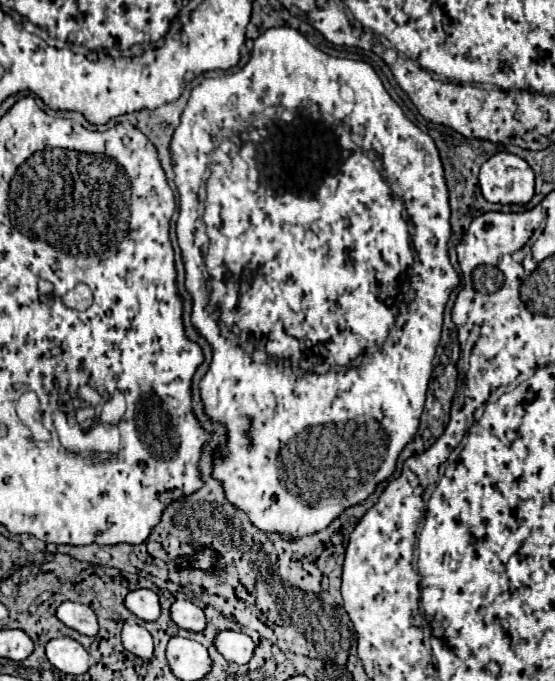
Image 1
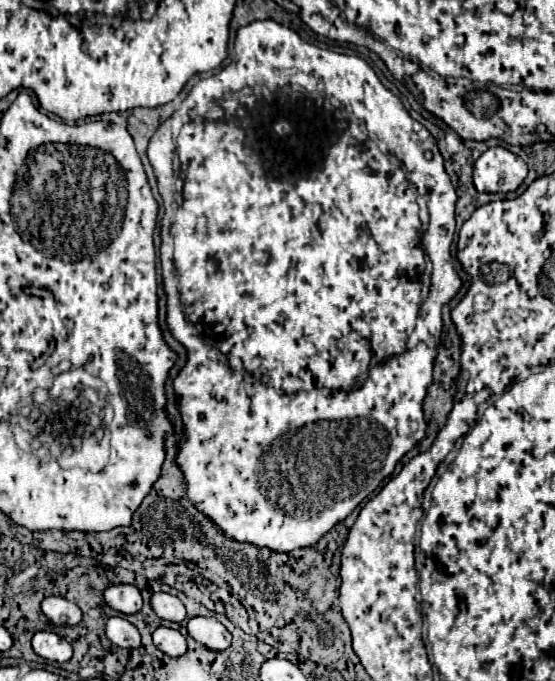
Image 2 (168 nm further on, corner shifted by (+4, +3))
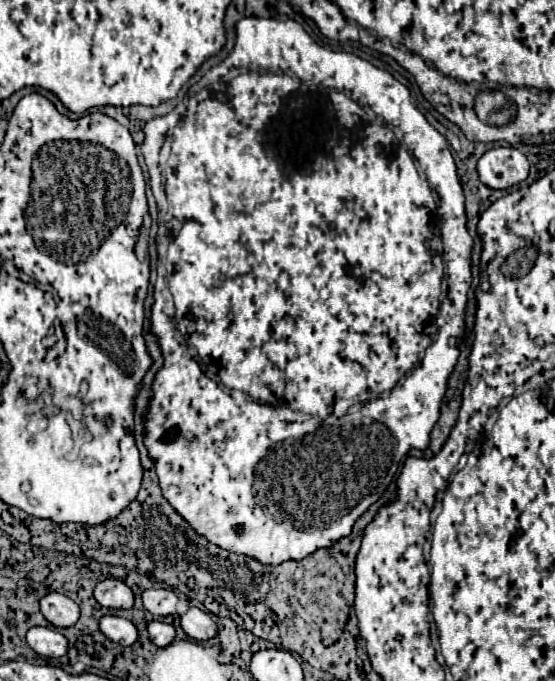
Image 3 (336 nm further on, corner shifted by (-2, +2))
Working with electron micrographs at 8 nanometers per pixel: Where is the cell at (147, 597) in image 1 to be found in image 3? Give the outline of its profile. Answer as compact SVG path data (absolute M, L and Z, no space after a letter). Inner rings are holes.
M106 578L98 582L94 588L94 598L98 600L98 604L106 608L132 608L134 606L132 590L116 578Z

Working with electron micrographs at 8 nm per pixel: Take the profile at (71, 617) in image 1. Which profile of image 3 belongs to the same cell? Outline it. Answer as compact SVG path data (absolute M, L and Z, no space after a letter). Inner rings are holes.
M52 592L46 594L40 600L40 612L44 614L44 618L56 626L56 628L68 628L74 626L78 616L80 616L80 608L76 602L72 602L68 596Z

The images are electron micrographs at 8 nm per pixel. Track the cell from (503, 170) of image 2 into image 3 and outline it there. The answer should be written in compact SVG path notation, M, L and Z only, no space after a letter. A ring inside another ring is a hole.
M498 146L488 150L478 160L478 176L488 188L506 190L528 178L526 156L512 146Z

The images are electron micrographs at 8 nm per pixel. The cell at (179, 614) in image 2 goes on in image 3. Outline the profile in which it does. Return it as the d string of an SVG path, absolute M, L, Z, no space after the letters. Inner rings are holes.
M150 588L142 592L142 604L154 616L176 614L176 602L178 602L178 596L166 588L160 588L160 590Z

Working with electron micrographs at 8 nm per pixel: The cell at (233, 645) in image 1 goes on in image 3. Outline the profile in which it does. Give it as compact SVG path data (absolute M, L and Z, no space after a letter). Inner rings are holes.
M188 608L188 612L180 616L180 626L192 640L198 640L198 642L210 640L216 636L214 620L200 608Z

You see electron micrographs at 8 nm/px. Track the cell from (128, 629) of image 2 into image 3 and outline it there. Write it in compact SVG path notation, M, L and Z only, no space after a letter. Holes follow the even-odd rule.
M102 616L98 626L100 626L100 632L108 640L118 642L122 646L132 646L136 642L136 638L138 638L136 626L130 620L124 620L120 616Z

